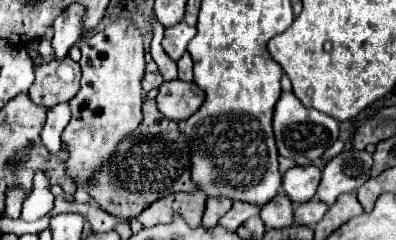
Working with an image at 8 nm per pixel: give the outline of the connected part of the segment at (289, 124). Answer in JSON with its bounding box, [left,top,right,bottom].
[273,92,339,160]

